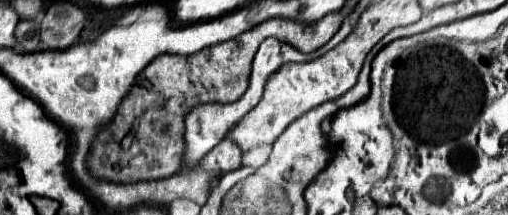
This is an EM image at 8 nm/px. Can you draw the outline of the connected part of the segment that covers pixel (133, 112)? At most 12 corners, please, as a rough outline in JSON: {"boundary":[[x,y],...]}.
{"boundary":[[252,31],[164,53],[92,141],[110,183],[180,171],[182,115],[248,87]]}

